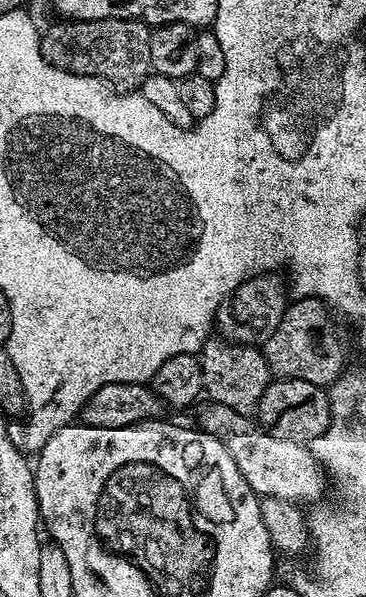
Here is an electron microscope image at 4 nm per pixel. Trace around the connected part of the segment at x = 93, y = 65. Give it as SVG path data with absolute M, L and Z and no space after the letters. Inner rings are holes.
M87 19L84 21L57 21L54 27L41 31L41 52L51 65L73 75L86 75L101 79L110 87L122 92L133 93L151 73L151 37L148 23L139 19Z

